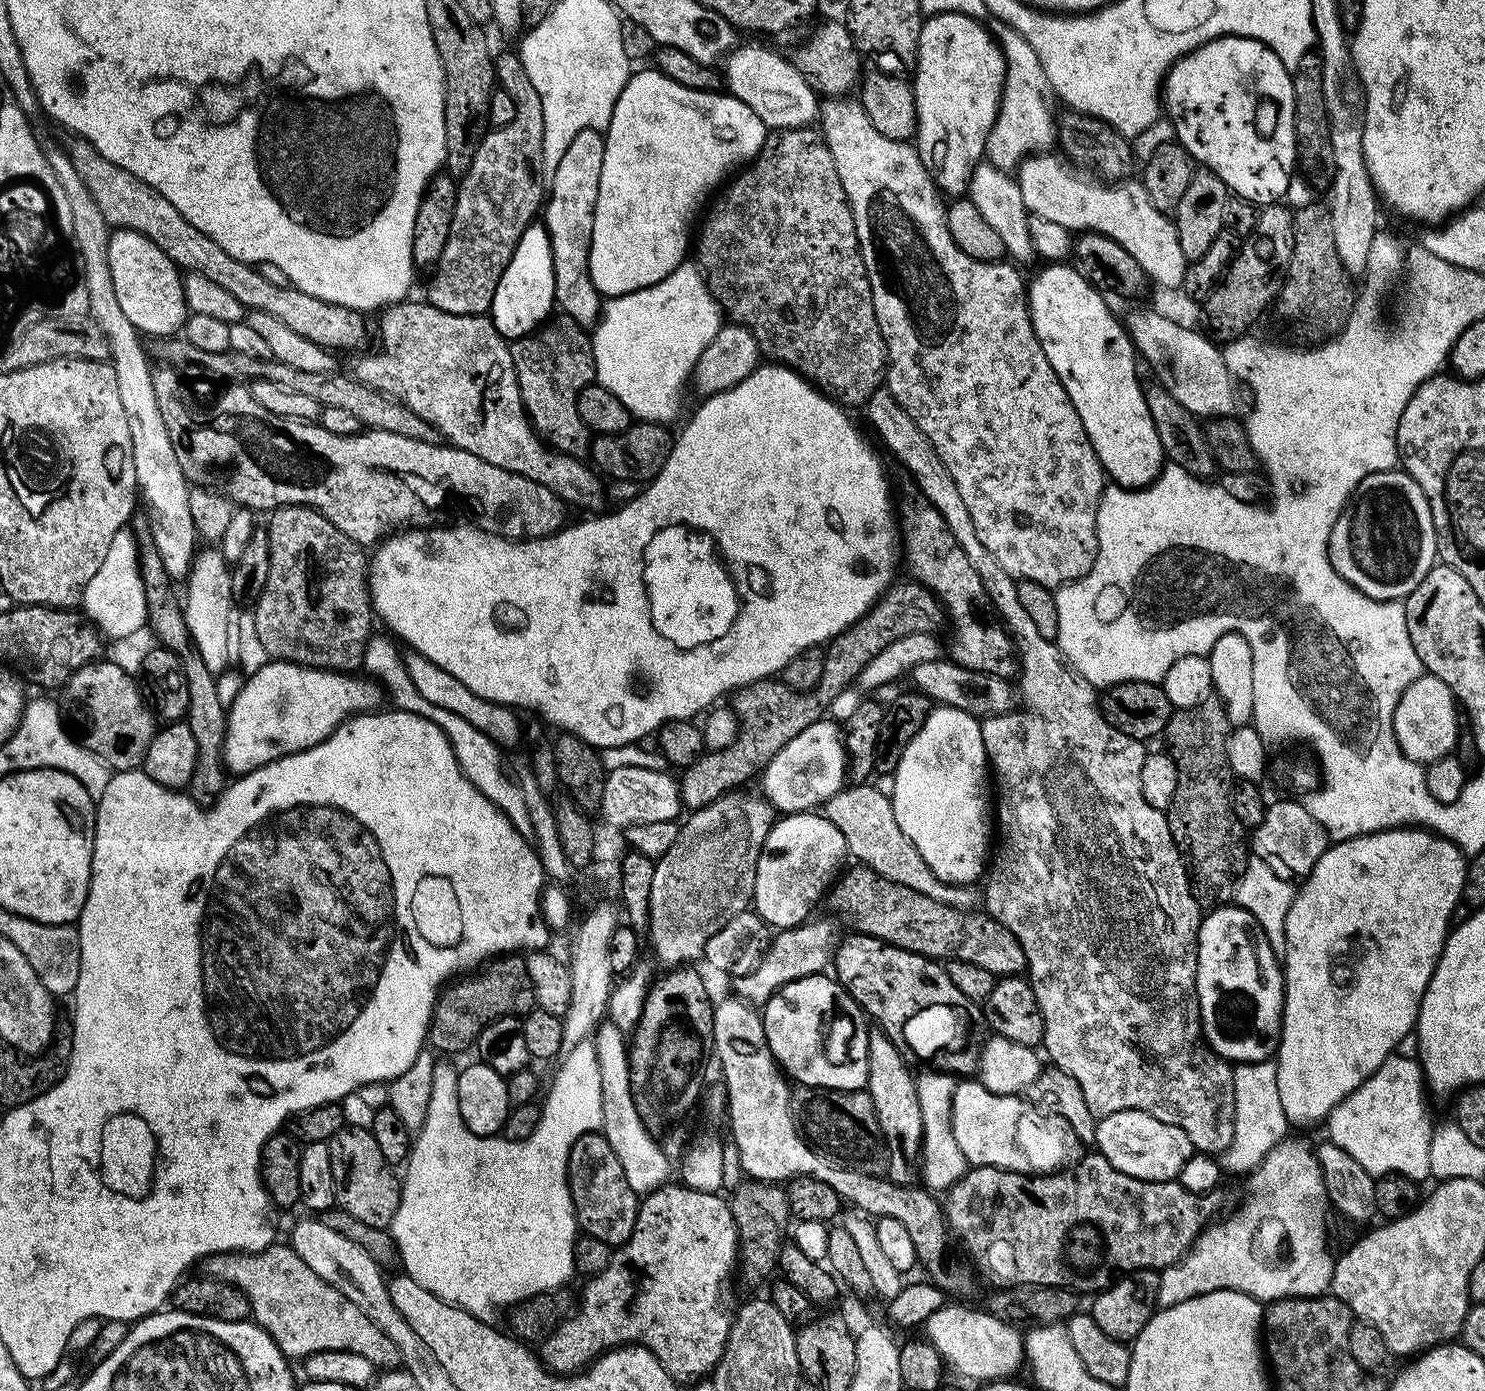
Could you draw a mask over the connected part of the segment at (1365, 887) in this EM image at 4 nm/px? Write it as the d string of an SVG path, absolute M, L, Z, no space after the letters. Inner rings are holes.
M1409 826L1391 828L1374 834L1366 834L1349 840L1338 840L1329 843L1328 849L1318 858L1314 870L1295 889L1290 914L1286 914L1286 950L1282 957L1284 974L1284 1018L1280 1022L1280 1042L1275 1053L1278 1070L1278 1098L1282 1098L1282 1110L1289 1125L1312 1124L1315 1120L1327 1121L1328 1116L1358 1086L1362 1086L1386 1062L1388 1056L1416 1027L1420 1013L1420 1003L1426 994L1426 986L1436 969L1438 958L1448 941L1450 925L1453 923L1452 911L1456 903L1461 903L1464 895L1465 853L1461 852L1453 840L1438 836L1426 828Z

